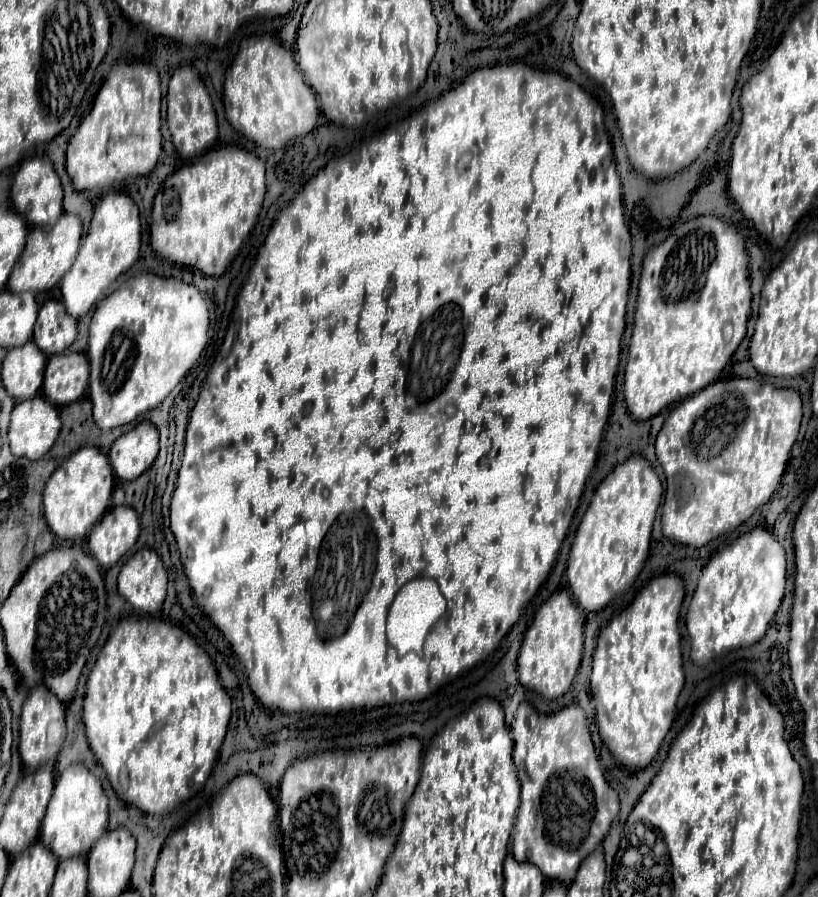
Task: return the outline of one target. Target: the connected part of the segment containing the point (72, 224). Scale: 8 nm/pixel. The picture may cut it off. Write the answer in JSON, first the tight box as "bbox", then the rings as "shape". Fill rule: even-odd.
{"bbox":[9,213,83,293],"shape":[[[63,213],[51,229],[31,227],[29,235],[27,235],[25,251],[9,277],[9,291],[11,293],[51,291],[63,279],[63,275],[71,269],[71,265],[77,257],[79,245],[81,245],[81,235],[83,235],[81,221],[77,219],[77,215],[69,215],[69,213]]]}

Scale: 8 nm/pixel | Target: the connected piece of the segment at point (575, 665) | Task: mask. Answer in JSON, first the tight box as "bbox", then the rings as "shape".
{"bbox":[517,589,585,701],"shape":[[[559,589],[553,593],[537,611],[533,625],[525,633],[519,657],[517,657],[517,673],[523,687],[539,693],[545,701],[553,701],[565,695],[575,679],[583,657],[583,625],[585,615],[573,603],[567,589]]]}

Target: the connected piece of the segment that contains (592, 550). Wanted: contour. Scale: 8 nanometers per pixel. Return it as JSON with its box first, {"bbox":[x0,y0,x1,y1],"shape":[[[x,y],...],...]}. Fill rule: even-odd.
{"bbox":[567,455,661,613],"shape":[[[633,455],[629,461],[617,465],[597,487],[591,505],[577,529],[571,553],[569,553],[569,563],[567,563],[567,583],[569,591],[575,599],[575,603],[585,611],[585,613],[599,613],[603,611],[615,597],[623,595],[629,591],[629,587],[635,583],[637,575],[641,573],[645,559],[649,555],[649,543],[651,543],[651,527],[657,515],[657,507],[661,501],[661,481],[657,473],[651,469],[647,459],[641,455]]]}

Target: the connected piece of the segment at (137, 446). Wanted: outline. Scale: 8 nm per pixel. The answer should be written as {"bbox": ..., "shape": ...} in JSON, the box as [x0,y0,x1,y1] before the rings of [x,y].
{"bbox":[109,421,159,481],"shape":[[[145,421],[113,443],[109,451],[109,461],[121,481],[135,481],[143,471],[153,465],[157,453],[159,431]]]}

